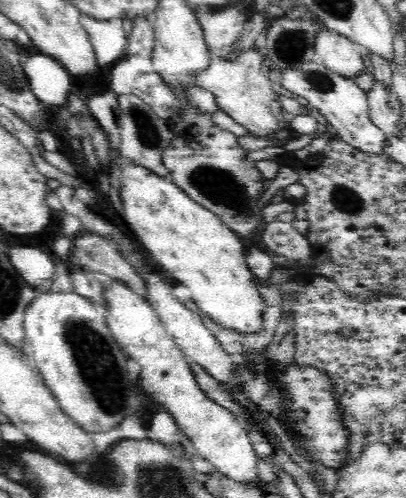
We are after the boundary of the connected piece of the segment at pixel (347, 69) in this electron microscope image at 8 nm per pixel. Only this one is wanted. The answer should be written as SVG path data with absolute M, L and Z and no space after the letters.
M321 27L319 30L312 51L313 61L325 65L342 77L354 78L358 73L371 72L354 49L354 41L327 28Z

